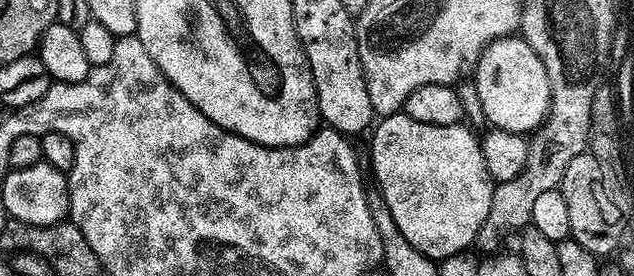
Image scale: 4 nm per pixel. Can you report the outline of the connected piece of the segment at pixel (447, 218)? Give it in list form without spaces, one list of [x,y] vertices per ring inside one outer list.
[[[403,112],[381,117],[371,131],[375,189],[386,200],[398,232],[433,260],[465,253],[490,212],[494,183],[482,156],[481,139],[471,133],[464,124],[422,124]]]

